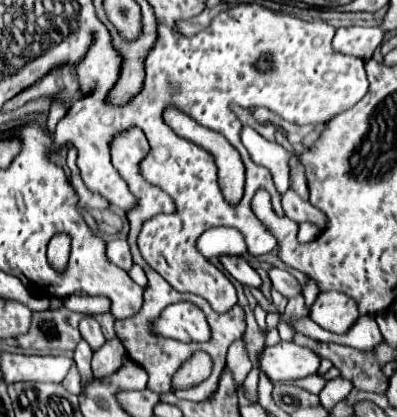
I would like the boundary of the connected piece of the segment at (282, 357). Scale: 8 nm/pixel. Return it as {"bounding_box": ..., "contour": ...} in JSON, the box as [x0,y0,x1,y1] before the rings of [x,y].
{"bounding_box":[257,341,319,379],"contour":[[[279,341],[273,347],[263,347],[257,355],[259,369],[271,379],[297,379],[305,375],[313,375],[319,369],[319,355],[311,349],[299,347],[293,341]]]}

